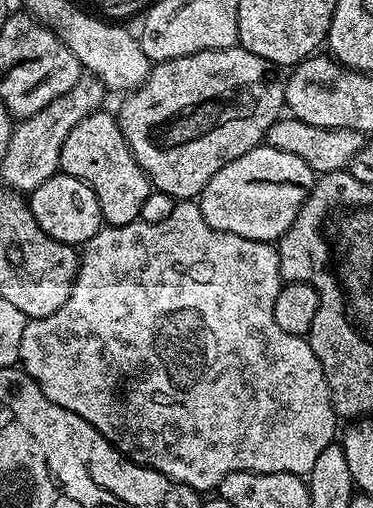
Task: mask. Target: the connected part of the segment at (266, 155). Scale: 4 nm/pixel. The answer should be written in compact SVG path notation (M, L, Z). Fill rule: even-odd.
M262 143L257 149L246 151L246 155L238 155L238 159L226 163L226 167L206 183L198 204L202 219L217 231L242 235L242 239L276 243L294 219L298 219L312 194L313 184L312 168L298 159L298 155L289 155Z

